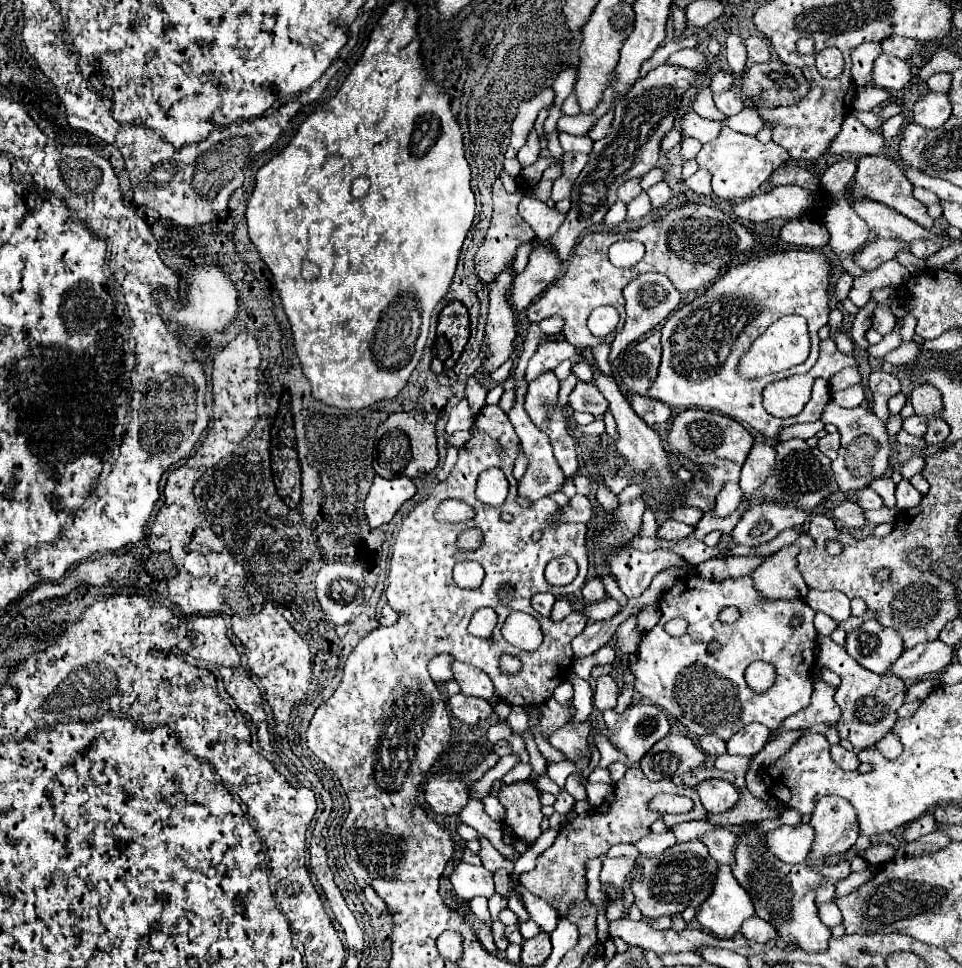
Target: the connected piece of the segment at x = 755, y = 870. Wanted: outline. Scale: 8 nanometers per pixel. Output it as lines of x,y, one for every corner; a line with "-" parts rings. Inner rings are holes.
743,824
747,830
741,832
737,836
737,846
735,846
735,864
731,866
733,876
737,878
737,882
745,888
745,892
753,898
753,906
755,906
755,914
767,922
771,922
777,930
779,936
789,944
795,942
799,948
807,950
807,952
815,952
815,950
823,950
827,948
827,942
831,938
831,930
819,920
817,914
817,906
815,906
815,892
819,890
819,886
827,884
827,878
815,868
809,866
807,862
801,864
785,864
781,862
777,856
773,856
765,844
765,834
763,832
753,832
753,824

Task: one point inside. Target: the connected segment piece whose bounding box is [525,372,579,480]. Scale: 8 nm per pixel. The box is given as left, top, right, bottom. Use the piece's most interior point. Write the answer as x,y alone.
541,401

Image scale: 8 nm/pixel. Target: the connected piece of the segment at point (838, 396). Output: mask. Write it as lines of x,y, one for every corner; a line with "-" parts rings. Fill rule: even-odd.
857,384
857,386
853,386
853,388
835,392
835,394
833,394
833,400
835,400
839,406
843,406
843,408
857,408
857,406
865,400
863,386

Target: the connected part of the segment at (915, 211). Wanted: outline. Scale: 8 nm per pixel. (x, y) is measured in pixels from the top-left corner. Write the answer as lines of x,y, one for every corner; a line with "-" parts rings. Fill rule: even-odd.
863,156
863,158
859,158
853,182
855,182
855,186
853,186
855,196
867,196
867,198
873,198
873,200
881,200
883,204
895,208
903,216
921,224
923,228
929,228
929,230
933,228
933,218
927,214
925,204
921,204
919,200
913,198
911,182
903,176
903,172
899,170
899,166
893,160
889,160
885,156
-
873,174
877,174
877,176
873,176

